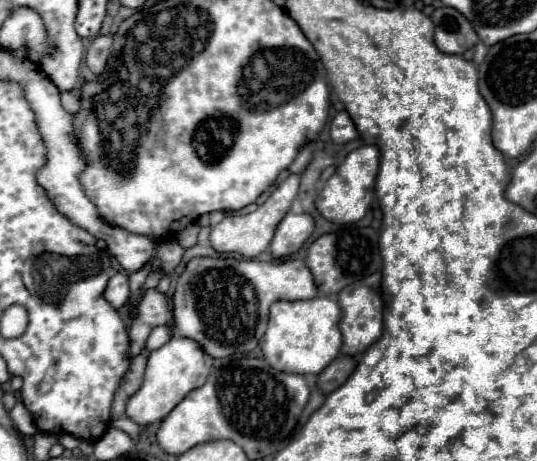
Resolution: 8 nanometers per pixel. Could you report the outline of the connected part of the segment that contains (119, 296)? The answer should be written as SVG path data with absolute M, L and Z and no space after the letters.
M115 273L111 279L109 279L109 285L105 289L105 299L115 307L123 307L129 299L129 277L125 273Z

